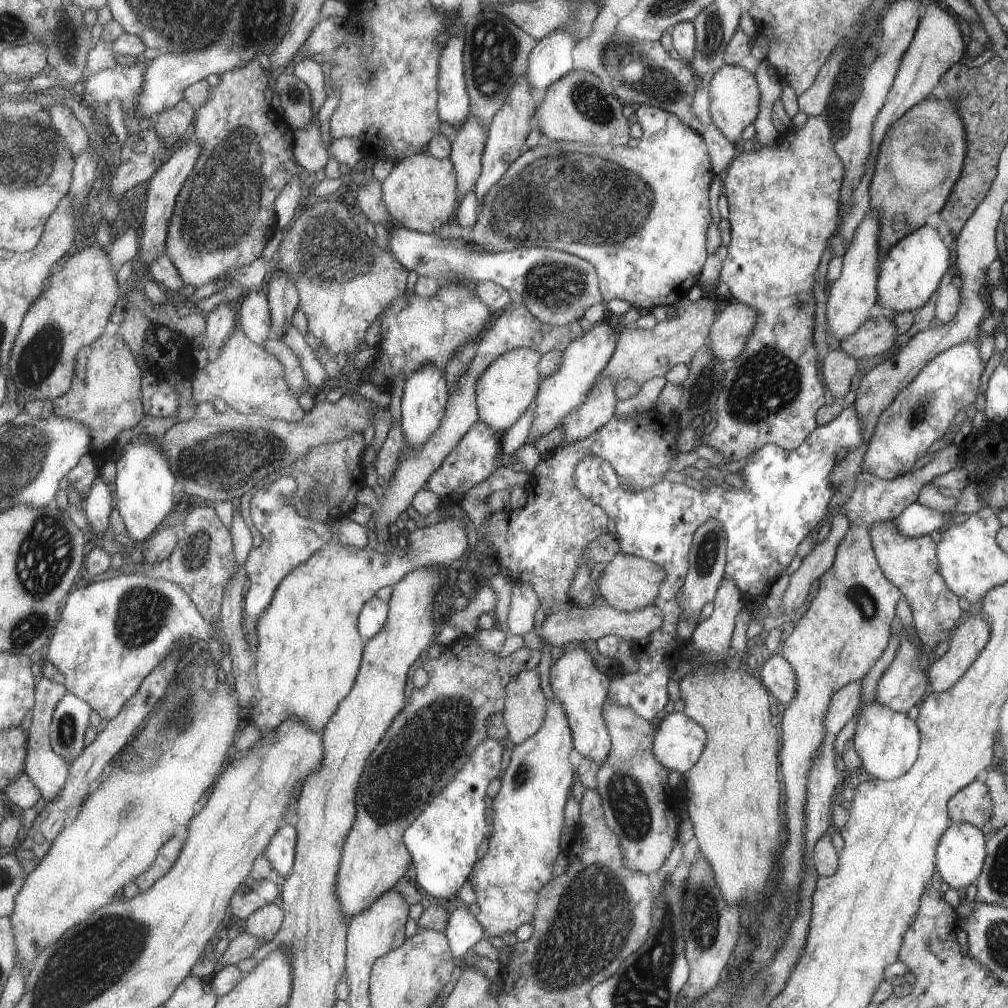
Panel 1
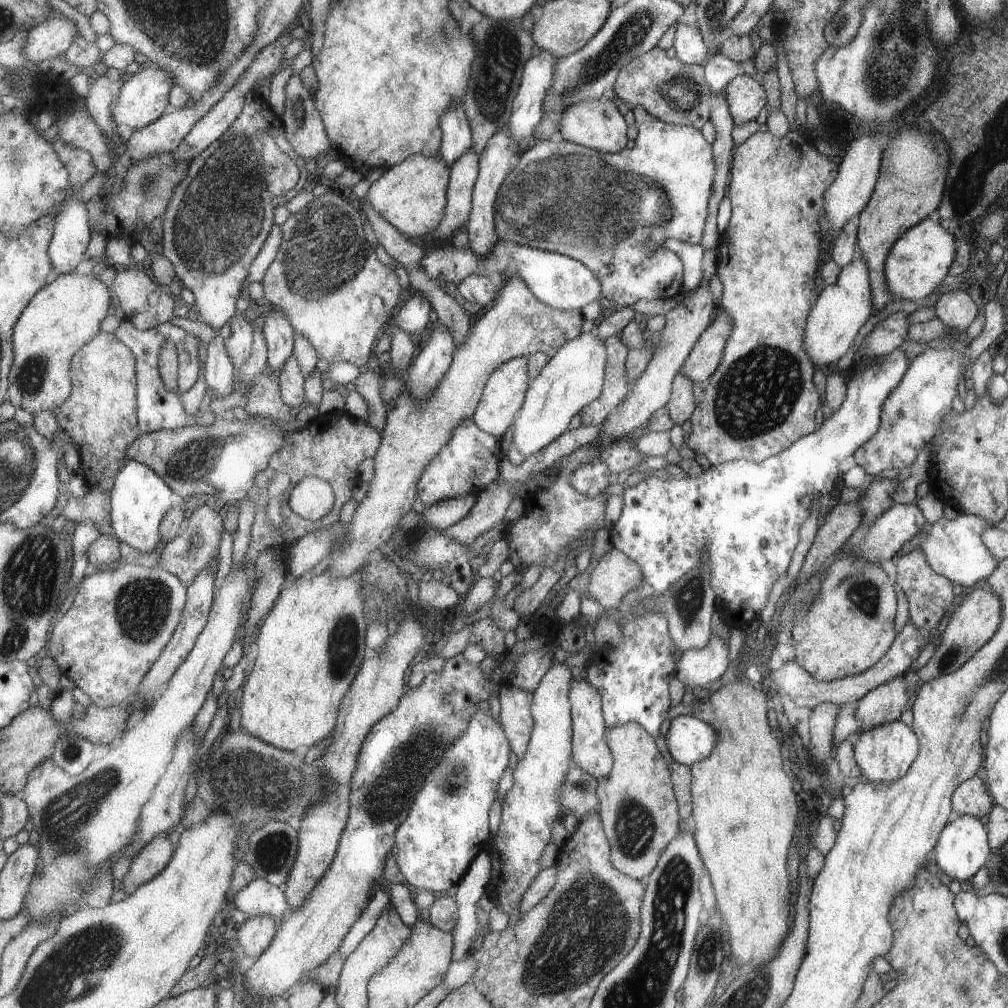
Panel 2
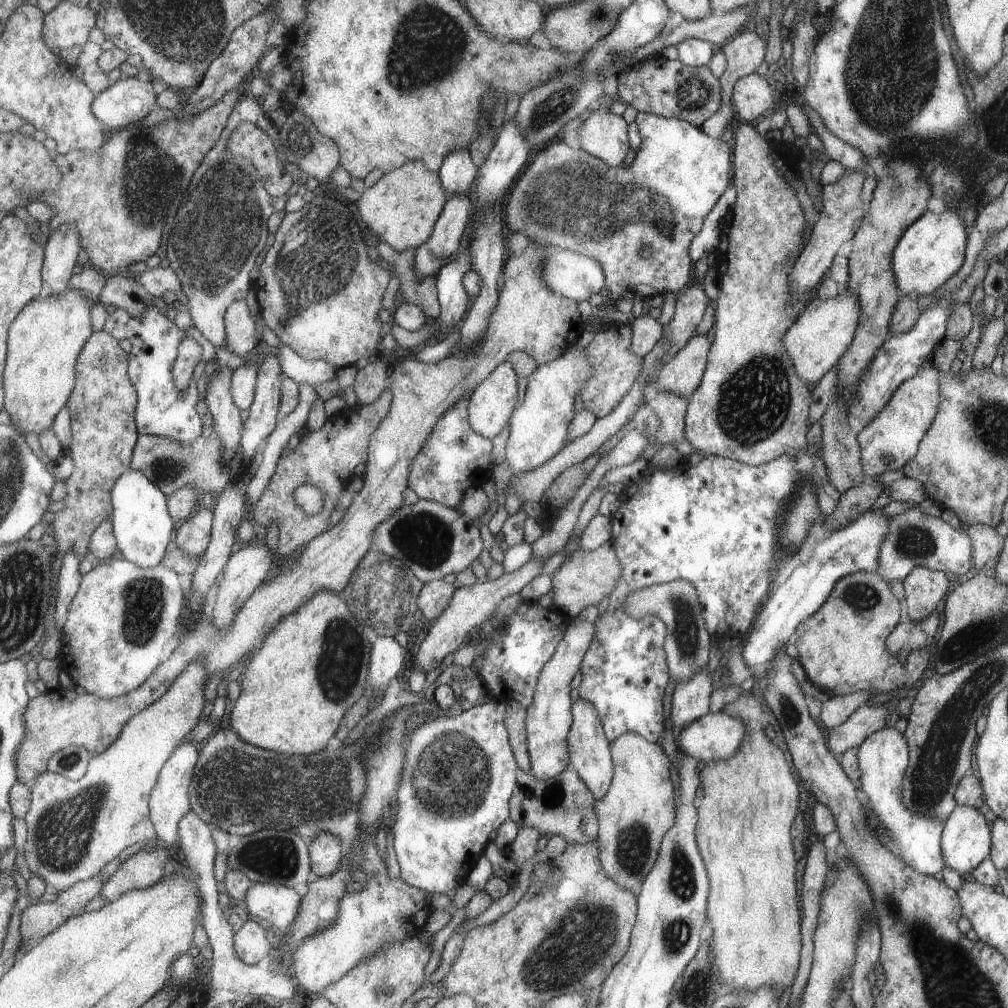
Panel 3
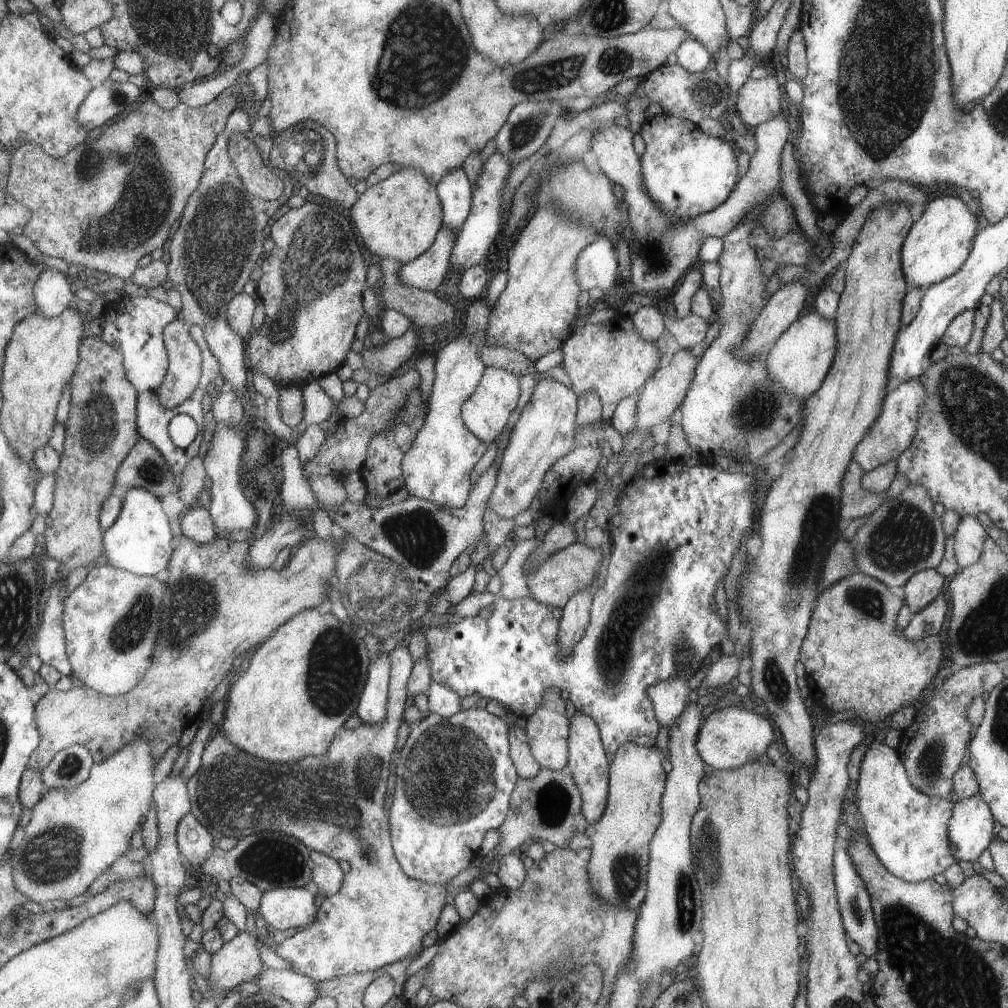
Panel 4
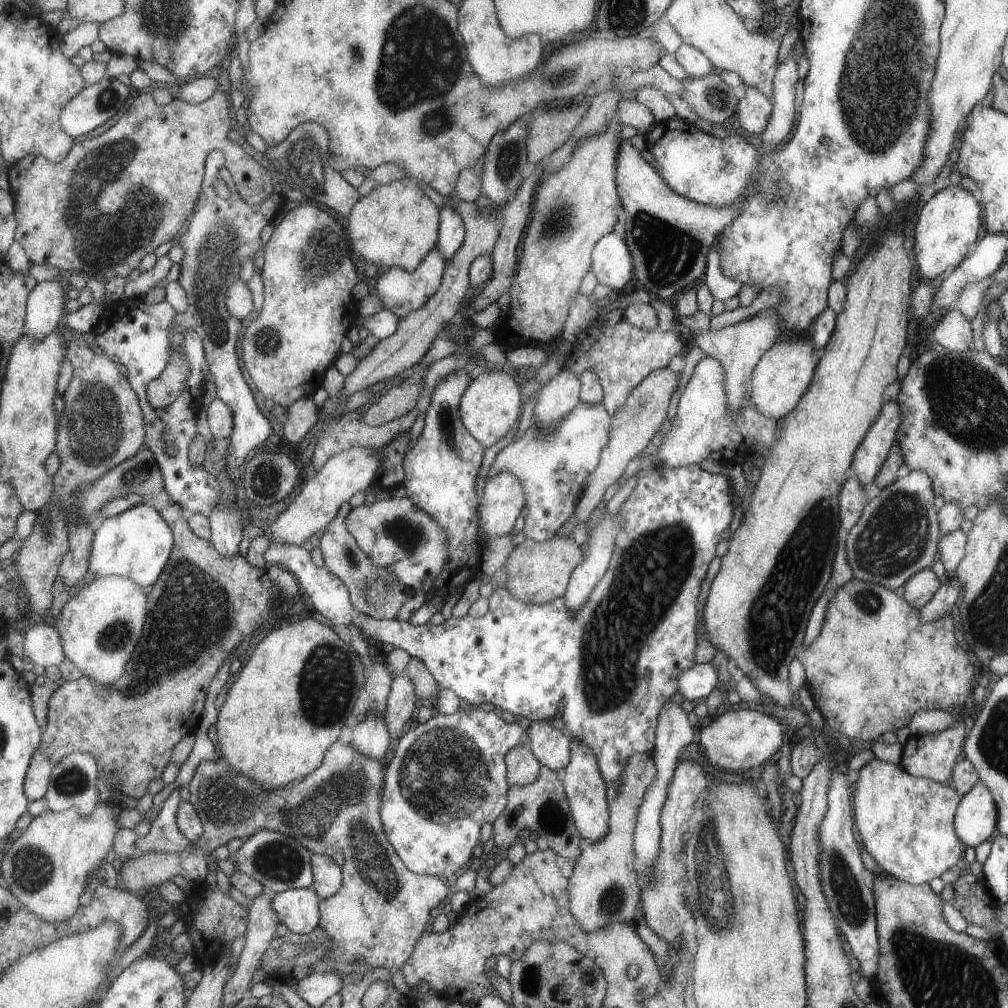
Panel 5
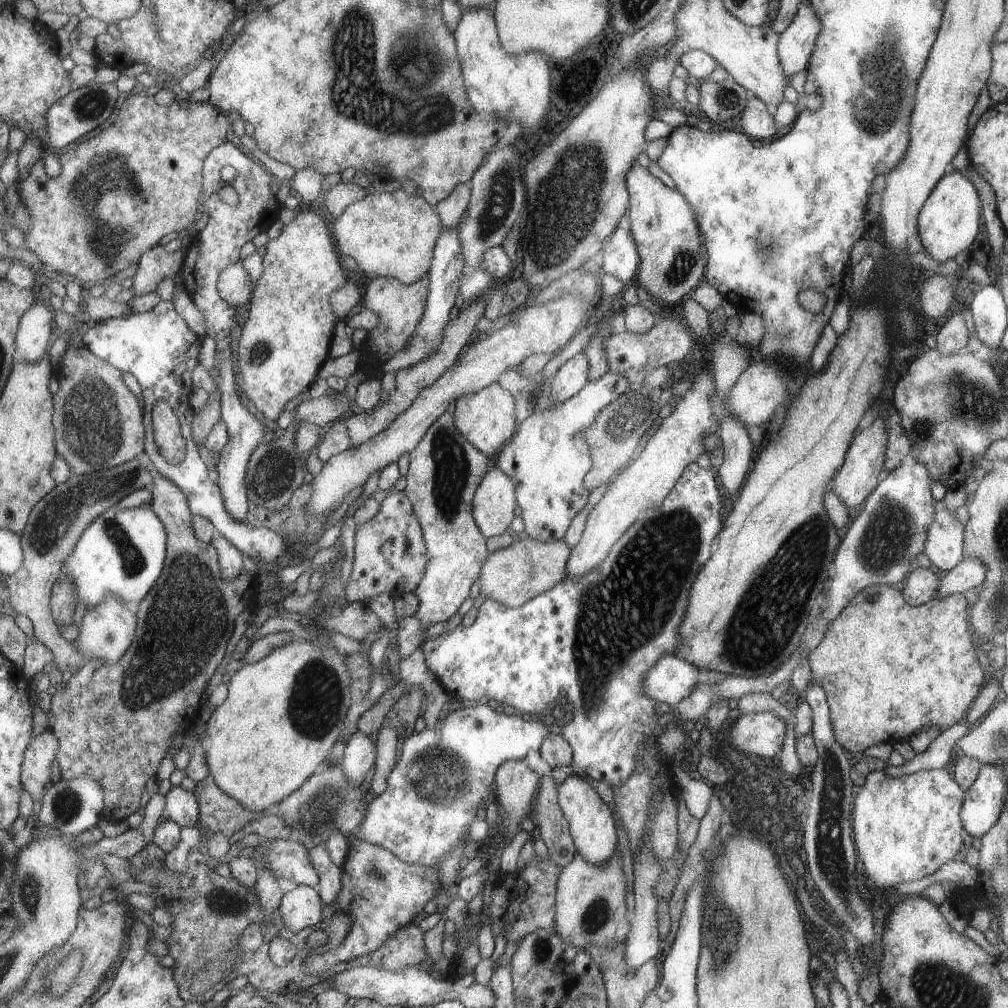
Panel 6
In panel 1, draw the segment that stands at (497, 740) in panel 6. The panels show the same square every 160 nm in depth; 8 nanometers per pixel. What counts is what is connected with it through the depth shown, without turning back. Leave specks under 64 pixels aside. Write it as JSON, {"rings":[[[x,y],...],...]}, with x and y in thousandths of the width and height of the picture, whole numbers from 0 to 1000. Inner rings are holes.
{"rings":[[[483,732],[478,734],[471,746],[467,749],[465,756],[452,768],[447,778],[444,778],[432,794],[428,795],[426,802],[416,810],[416,812],[404,822],[400,830],[401,836],[406,840],[409,849],[410,859],[412,859],[413,869],[410,875],[413,879],[434,891],[445,891],[453,888],[453,885],[466,875],[471,858],[476,852],[475,835],[481,831],[483,825],[488,825],[488,821],[483,821],[481,817],[481,782],[487,772],[492,772],[497,764],[497,740],[495,736]]]}

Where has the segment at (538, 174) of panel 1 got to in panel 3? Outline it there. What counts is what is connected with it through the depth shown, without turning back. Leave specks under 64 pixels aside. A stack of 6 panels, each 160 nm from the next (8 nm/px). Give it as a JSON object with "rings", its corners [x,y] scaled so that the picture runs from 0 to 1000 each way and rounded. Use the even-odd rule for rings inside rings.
{"rings":[[[632,112],[629,121],[633,125],[636,141],[631,149],[629,158],[623,165],[618,164],[617,161],[612,165],[600,165],[597,159],[586,155],[585,152],[581,152],[578,148],[569,148],[558,141],[547,142],[534,150],[528,161],[519,169],[517,175],[511,177],[512,180],[508,183],[509,186],[505,190],[505,194],[503,194],[503,202],[501,202],[503,224],[505,224],[507,230],[519,230],[519,233],[525,236],[525,239],[533,243],[543,242],[543,244],[553,245],[567,251],[576,251],[589,256],[598,266],[601,280],[599,292],[603,293],[605,297],[613,297],[620,288],[632,292],[637,298],[641,294],[644,296],[644,294],[658,293],[661,290],[673,292],[678,288],[684,278],[684,270],[687,267],[687,260],[683,254],[686,237],[695,228],[697,216],[703,212],[713,193],[720,188],[725,181],[723,179],[723,171],[725,171],[727,153],[723,152],[725,149],[720,141],[705,137],[693,125],[671,117],[661,118],[646,112]],[[638,242],[642,242],[646,246],[647,252],[645,256],[638,257],[633,253],[633,249]]]}

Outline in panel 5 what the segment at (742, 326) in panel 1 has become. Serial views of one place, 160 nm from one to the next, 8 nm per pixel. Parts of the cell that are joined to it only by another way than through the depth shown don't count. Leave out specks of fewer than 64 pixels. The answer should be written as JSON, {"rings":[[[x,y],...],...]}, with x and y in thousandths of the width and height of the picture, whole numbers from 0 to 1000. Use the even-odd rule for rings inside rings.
{"rings":[[[662,363],[646,368],[621,393],[621,397],[616,402],[616,405],[606,411],[610,413],[610,417],[606,417],[606,437],[602,438],[602,444],[598,444],[598,456],[594,456],[594,464],[590,464],[590,468],[586,468],[586,472],[582,472],[582,484],[578,484],[578,496],[574,496],[574,504],[570,504],[570,512],[566,512],[552,530],[565,533],[566,526],[572,520],[582,519],[586,508],[589,507],[592,498],[596,496],[596,492],[601,490],[601,486],[606,478],[612,478],[610,476],[618,470],[618,466],[624,460],[624,456],[628,452],[632,453],[632,450],[642,442],[646,433],[658,421],[660,409],[662,409],[662,403],[664,403],[664,397],[666,397],[666,391],[668,391],[668,387],[671,387],[670,383],[672,383],[672,372]]]}

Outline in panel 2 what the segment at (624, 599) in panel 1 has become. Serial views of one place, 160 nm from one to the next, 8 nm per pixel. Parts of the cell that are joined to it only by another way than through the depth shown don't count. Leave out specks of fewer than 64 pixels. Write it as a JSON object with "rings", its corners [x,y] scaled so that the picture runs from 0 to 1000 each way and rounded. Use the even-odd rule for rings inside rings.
{"rings":[[[605,544],[593,555],[584,568],[582,589],[594,599],[595,605],[609,605],[622,587],[637,578],[637,567],[628,556]]]}

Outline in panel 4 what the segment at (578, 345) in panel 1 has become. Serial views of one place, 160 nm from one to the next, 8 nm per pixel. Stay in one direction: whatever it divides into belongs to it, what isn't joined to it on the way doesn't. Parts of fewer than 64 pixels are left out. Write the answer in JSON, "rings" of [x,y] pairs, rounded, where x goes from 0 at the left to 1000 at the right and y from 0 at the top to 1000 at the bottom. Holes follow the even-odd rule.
{"rings":[[[535,374],[527,385],[527,393],[516,407],[516,412],[504,431],[504,438],[495,454],[495,464],[492,468],[492,477],[489,486],[483,495],[481,504],[488,506],[491,510],[501,514],[509,514],[517,506],[525,502],[531,488],[537,483],[539,474],[546,462],[558,452],[561,452],[569,443],[570,412],[573,394],[564,382],[557,381],[555,378],[543,374],[539,377]]]}

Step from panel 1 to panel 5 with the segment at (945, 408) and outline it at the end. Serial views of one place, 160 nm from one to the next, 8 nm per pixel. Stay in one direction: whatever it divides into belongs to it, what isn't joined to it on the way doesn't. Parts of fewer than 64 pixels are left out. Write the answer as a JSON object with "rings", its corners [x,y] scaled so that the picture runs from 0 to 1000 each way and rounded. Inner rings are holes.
{"rings":[[[890,397],[880,398],[851,440],[842,462],[841,469],[848,471],[855,482],[867,475],[883,444],[889,439],[891,425],[894,423],[894,403]]]}

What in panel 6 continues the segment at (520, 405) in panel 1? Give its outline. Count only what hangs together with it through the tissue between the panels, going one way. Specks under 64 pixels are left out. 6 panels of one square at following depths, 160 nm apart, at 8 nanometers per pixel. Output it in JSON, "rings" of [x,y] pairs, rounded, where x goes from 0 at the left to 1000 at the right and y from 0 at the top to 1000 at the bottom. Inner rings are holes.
{"rings":[[[489,379],[475,389],[467,393],[459,393],[448,404],[451,413],[451,425],[455,427],[484,455],[507,435],[511,427],[511,415],[509,415],[509,395],[505,389],[495,385],[495,381]]]}

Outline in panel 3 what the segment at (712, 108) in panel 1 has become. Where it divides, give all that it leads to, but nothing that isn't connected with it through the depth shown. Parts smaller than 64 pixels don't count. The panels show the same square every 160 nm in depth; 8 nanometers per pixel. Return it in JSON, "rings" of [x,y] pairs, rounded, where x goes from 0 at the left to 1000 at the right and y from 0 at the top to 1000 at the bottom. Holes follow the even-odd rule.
{"rings":[[[748,71],[733,76],[725,90],[726,107],[730,118],[735,121],[744,122],[769,105],[769,91],[763,87],[759,77]]]}

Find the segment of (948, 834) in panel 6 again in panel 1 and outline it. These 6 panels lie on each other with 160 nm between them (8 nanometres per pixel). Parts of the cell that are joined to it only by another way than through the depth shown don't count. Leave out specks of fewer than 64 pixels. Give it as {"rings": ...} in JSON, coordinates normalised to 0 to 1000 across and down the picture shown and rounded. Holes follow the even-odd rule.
{"rings":[[[868,694],[856,699],[844,733],[858,765],[876,774],[890,772],[902,765],[911,752],[910,742],[914,740],[914,727],[910,726],[910,721],[899,707],[888,706]]]}

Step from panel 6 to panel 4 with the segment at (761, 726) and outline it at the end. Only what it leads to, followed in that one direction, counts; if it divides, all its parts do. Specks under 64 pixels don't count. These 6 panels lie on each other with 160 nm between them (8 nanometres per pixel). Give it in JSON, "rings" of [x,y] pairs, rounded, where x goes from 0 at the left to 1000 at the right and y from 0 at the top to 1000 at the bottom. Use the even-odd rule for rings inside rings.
{"rings":[[[730,695],[715,696],[701,712],[696,713],[689,742],[704,764],[719,764],[735,761],[743,755],[753,755],[767,734],[765,718],[755,711],[754,705],[740,704],[731,700]]]}

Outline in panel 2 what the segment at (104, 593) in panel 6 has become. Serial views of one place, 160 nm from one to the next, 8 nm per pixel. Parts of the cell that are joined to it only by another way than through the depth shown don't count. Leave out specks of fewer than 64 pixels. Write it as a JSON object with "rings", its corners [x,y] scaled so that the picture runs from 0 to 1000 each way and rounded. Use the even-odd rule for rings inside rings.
{"rings":[[[131,453],[128,460],[117,469],[110,488],[109,518],[110,526],[118,537],[130,542],[133,546],[149,549],[162,537],[160,523],[166,508],[173,504],[176,493],[166,478],[153,465],[134,457]]]}

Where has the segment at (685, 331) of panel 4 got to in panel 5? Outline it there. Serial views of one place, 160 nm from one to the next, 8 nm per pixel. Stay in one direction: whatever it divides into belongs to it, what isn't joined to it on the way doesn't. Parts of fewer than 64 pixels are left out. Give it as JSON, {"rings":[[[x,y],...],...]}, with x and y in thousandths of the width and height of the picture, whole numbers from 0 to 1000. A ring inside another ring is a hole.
{"rings":[[[769,304],[763,307],[756,307],[744,315],[738,316],[728,322],[714,325],[710,328],[692,326],[692,330],[684,327],[687,343],[694,345],[698,352],[711,356],[717,364],[719,377],[716,379],[720,390],[720,402],[726,410],[732,410],[734,403],[741,391],[742,379],[745,375],[745,368],[754,353],[773,335],[776,328],[772,324],[772,310]]]}

